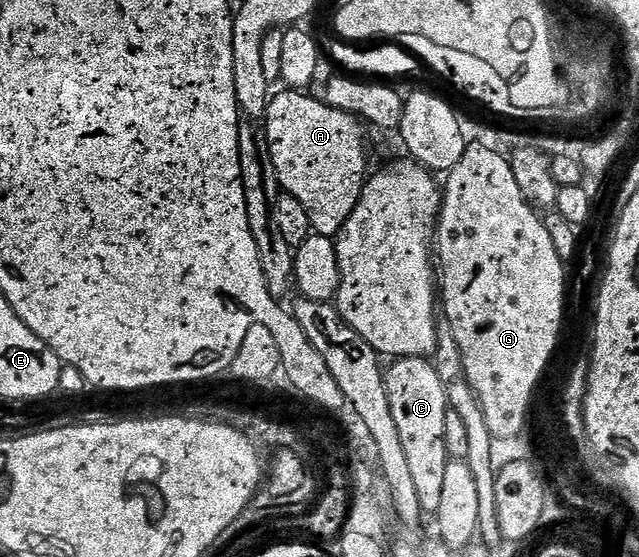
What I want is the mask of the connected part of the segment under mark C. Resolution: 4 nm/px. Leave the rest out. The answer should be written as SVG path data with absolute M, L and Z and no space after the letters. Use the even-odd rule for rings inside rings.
M399 358L393 365L384 374L392 416L396 420L396 428L400 428L400 444L404 444L412 481L416 483L416 496L420 496L423 511L434 516L444 493L444 471L452 460L444 440L444 424L450 411L448 396L433 361Z

